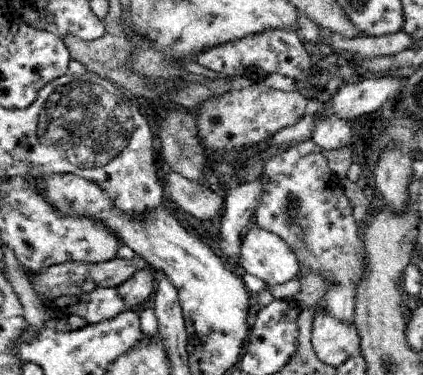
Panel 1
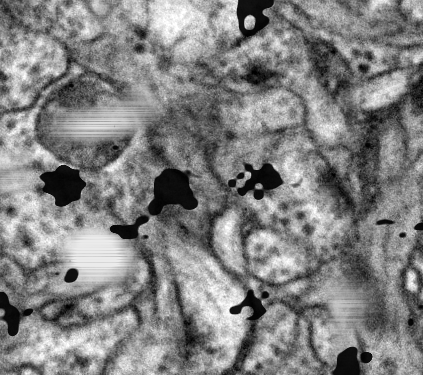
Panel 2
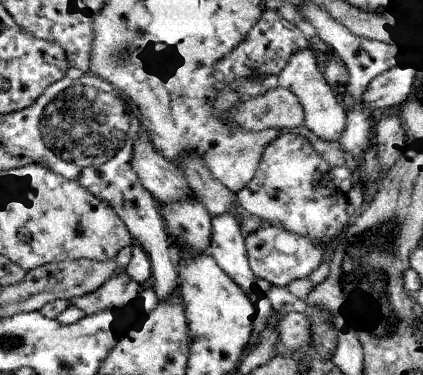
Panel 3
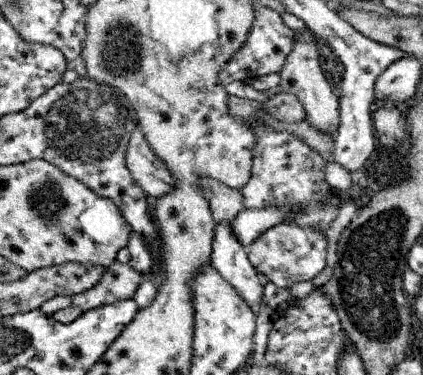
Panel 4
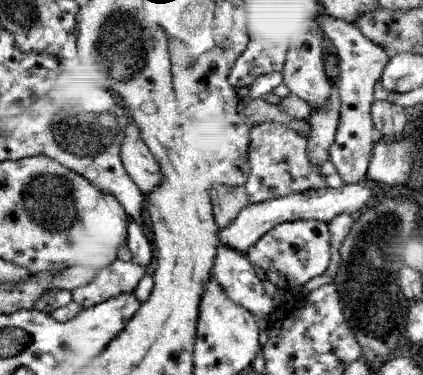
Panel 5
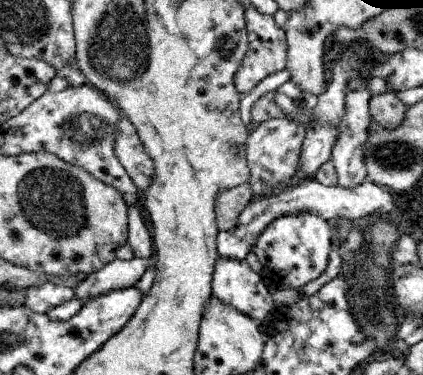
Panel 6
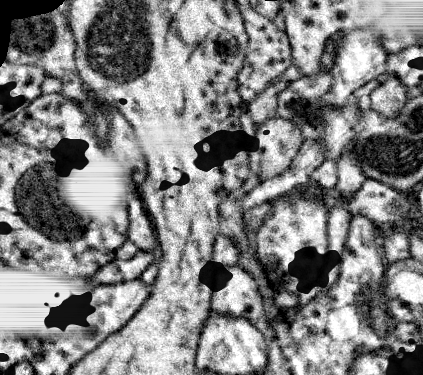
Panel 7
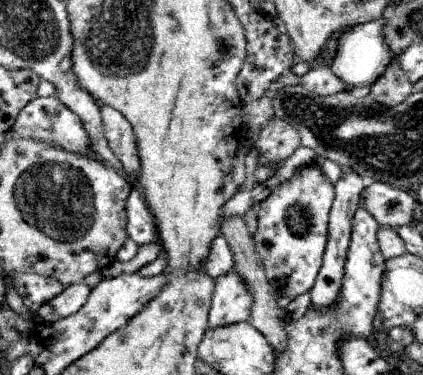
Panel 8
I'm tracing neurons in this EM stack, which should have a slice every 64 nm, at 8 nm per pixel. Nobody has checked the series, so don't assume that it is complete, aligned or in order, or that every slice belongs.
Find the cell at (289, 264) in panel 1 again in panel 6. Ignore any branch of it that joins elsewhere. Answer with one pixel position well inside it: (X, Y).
(296, 249)

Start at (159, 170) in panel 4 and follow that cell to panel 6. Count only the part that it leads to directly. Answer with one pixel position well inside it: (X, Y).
(131, 153)

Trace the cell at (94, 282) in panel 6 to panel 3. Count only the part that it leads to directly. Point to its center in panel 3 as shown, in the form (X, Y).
(120, 290)

